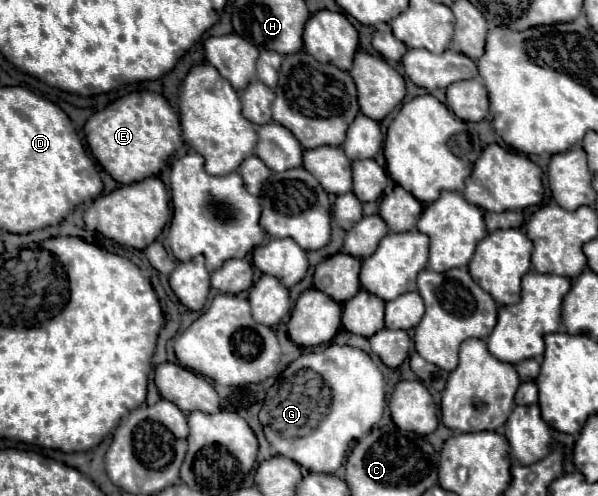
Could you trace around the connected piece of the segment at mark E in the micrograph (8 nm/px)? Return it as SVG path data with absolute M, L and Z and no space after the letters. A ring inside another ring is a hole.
M133 91L133 93L113 101L111 105L107 105L103 111L97 111L95 115L91 115L85 123L85 137L91 147L91 153L101 163L101 167L117 183L129 185L135 181L143 181L145 177L159 175L163 163L177 151L177 147L181 143L181 125L179 125L179 117L173 113L171 105L167 103L167 99L163 95L151 93L151 91Z

